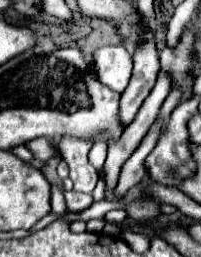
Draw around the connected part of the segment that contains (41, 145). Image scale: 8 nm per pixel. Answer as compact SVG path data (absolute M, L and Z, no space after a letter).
M36 137L36 139L32 139L32 141L26 141L24 145L26 145L26 147L34 153L34 157L40 159L40 161L50 159L50 155L52 155L52 151L54 151L50 139L46 139L46 137Z

